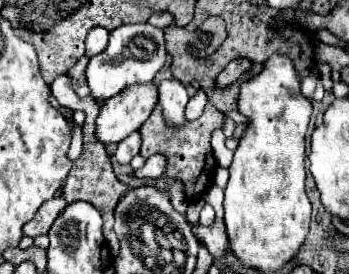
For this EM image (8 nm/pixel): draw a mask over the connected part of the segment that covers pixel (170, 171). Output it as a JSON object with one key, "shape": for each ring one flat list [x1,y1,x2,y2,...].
{"shape":[[212,104,206,106,204,114,198,120,188,122,184,128,180,130,172,130,164,124,162,118,162,108,156,106,154,112,150,114,150,118,140,126,140,134,142,134,142,156,148,158,156,152,162,152,168,158,168,166,166,166,166,176,182,180,186,186,186,198,188,200,196,200,204,194,204,190,210,188,212,178,214,178,214,170,216,170,216,160,212,156,212,146,210,146,210,134,214,128,222,126,222,114,218,110,214,110]]}

